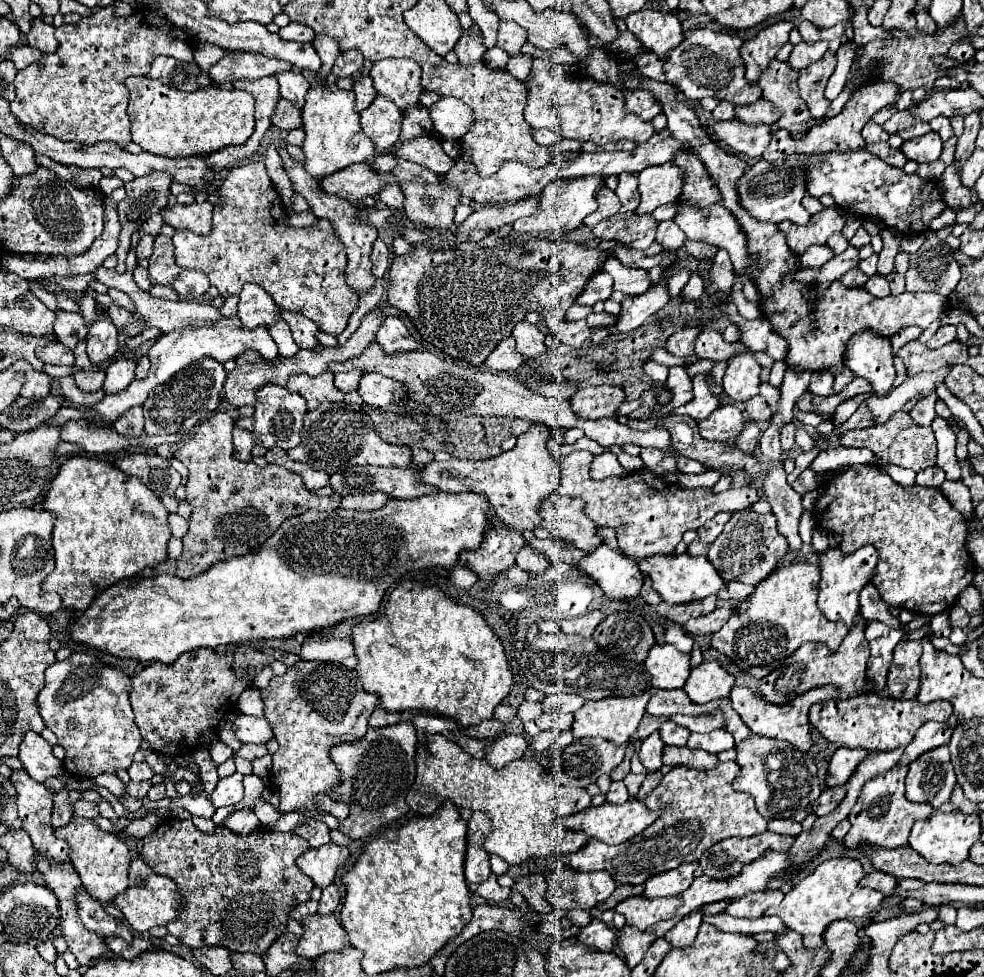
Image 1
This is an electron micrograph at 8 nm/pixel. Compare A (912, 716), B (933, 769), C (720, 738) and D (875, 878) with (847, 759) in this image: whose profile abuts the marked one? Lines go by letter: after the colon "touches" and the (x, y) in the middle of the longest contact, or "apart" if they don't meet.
A: touches (854, 748)
B: apart
C: apart
D: apart

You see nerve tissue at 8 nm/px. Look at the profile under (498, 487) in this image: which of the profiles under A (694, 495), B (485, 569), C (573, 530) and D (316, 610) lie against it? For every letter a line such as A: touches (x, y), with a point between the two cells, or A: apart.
A: touches (559, 476)
B: touches (513, 529)
C: touches (542, 507)
D: touches (471, 491)

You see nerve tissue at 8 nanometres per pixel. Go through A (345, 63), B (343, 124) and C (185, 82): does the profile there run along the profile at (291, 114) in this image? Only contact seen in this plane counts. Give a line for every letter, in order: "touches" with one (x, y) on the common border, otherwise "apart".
A: apart
B: touches (300, 118)
C: apart

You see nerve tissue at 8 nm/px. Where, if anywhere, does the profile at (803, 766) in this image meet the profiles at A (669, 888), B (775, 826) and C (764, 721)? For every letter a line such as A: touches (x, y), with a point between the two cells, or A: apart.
A: touches (746, 792)
B: touches (779, 818)
C: touches (780, 740)

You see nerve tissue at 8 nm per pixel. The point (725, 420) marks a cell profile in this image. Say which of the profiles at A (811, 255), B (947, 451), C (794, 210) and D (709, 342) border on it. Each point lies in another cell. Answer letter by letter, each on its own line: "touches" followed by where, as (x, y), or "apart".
A: apart
B: apart
C: apart
D: apart

